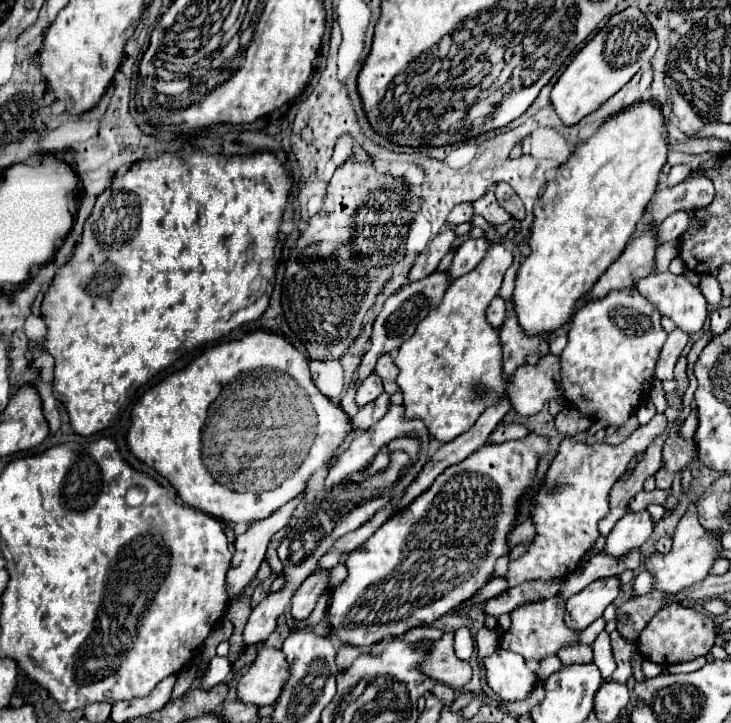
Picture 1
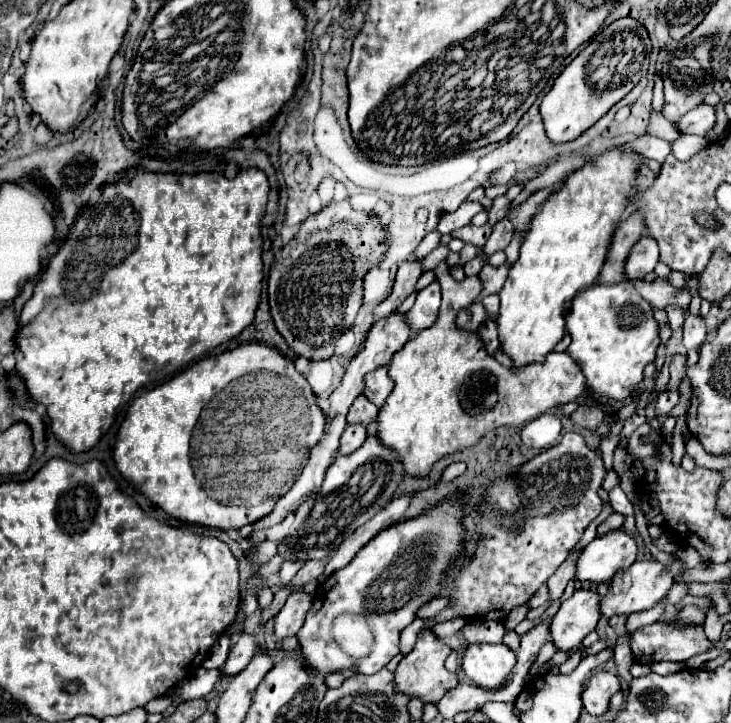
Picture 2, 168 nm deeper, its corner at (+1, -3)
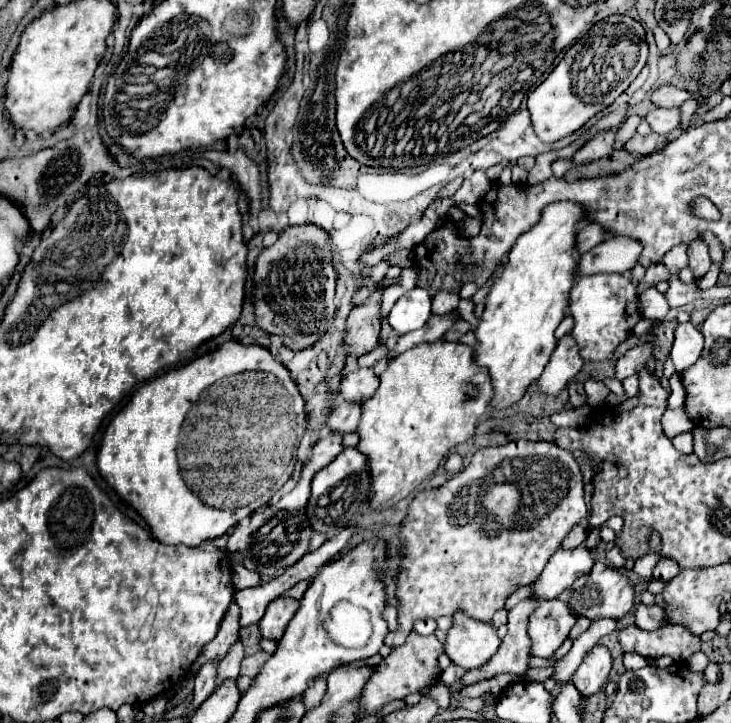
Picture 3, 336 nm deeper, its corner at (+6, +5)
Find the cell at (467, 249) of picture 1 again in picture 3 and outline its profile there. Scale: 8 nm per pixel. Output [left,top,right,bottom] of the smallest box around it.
[389,288,431,334]

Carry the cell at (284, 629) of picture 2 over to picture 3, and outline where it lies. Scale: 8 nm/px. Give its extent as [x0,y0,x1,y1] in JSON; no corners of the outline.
[259,596,299,640]

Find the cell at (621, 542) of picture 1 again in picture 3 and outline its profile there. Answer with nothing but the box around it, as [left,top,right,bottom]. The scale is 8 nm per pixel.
[533,544,595,600]

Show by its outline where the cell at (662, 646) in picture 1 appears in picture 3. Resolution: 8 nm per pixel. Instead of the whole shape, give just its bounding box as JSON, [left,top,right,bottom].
[619,624,701,660]

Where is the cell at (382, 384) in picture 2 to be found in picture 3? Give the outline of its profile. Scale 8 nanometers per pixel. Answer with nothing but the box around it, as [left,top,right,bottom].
[339,368,379,402]

